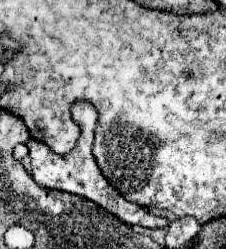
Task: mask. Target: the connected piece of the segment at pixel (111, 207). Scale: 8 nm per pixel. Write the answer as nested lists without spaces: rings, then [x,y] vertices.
[[[76,101],[70,107],[74,121],[80,125],[82,135],[76,143],[76,147],[68,153],[68,155],[56,155],[54,151],[50,151],[46,145],[40,145],[36,139],[30,139],[28,145],[28,157],[32,161],[32,177],[38,185],[48,187],[48,189],[58,189],[58,191],[66,191],[66,193],[74,193],[80,197],[86,197],[94,203],[98,203],[100,207],[104,207],[108,213],[116,215],[120,221],[124,221],[126,225],[142,225],[142,227],[150,227],[150,229],[158,229],[158,227],[168,227],[168,221],[164,217],[156,217],[150,211],[146,211],[140,205],[134,205],[130,201],[126,201],[112,185],[108,185],[106,177],[102,175],[102,171],[96,165],[96,159],[92,155],[92,143],[94,143],[94,127],[98,121],[98,113],[96,109],[88,103],[88,101]]]

